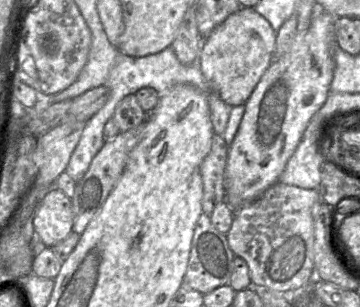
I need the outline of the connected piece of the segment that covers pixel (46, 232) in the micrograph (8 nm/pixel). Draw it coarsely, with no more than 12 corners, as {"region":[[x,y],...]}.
{"region":[[55,185],[33,227],[47,248],[73,231],[72,201]]}

